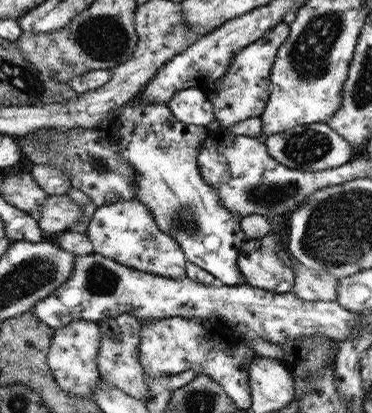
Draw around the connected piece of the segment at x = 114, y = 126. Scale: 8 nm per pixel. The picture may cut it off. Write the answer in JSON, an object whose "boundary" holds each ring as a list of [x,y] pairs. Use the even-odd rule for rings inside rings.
{"boundary":[[[137,96],[109,113],[98,124],[97,130],[111,148],[127,159],[136,170],[136,199],[149,207],[161,230],[181,244],[186,260],[209,272],[222,285],[244,285],[243,274],[238,268],[241,246],[248,241],[241,227],[243,216],[233,214],[222,205],[218,192],[203,180],[202,171],[198,167],[198,154],[211,135],[207,127],[184,123],[166,104],[142,102]]]}

